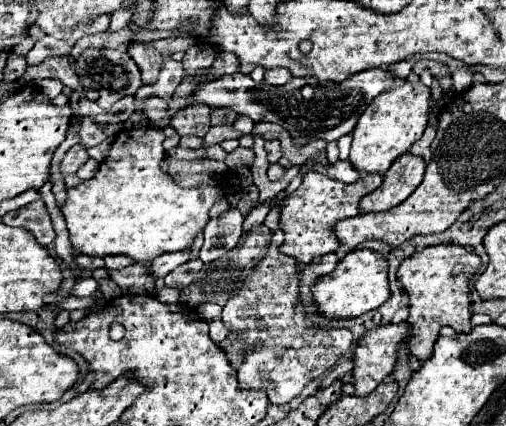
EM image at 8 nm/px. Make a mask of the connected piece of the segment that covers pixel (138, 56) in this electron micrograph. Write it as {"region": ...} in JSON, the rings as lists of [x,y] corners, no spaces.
{"region":[[[130,44],[128,46],[128,54],[132,56],[132,60],[138,64],[138,68],[142,70],[142,80],[144,84],[154,84],[162,66],[162,58],[158,54],[156,48],[152,48],[150,44]]]}

